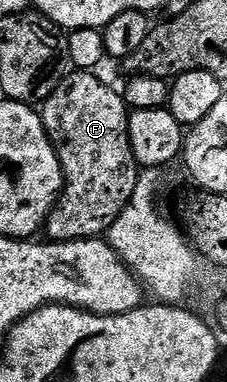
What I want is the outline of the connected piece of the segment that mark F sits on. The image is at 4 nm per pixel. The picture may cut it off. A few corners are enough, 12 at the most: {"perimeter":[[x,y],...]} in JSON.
{"perimeter":[[86,69],[40,107],[55,243],[105,236],[140,168],[128,104]]}

